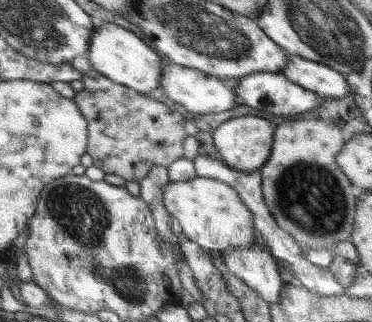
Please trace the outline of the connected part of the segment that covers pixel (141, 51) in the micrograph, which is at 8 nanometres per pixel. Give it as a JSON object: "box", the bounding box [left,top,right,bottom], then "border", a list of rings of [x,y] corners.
{"box":[88,22,162,95],"border":[[[112,22],[95,27],[92,32],[88,52],[91,68],[117,84],[124,84],[128,88],[145,95],[158,95],[157,89],[161,84],[162,62],[157,52],[151,49],[134,32],[121,28]]]}

